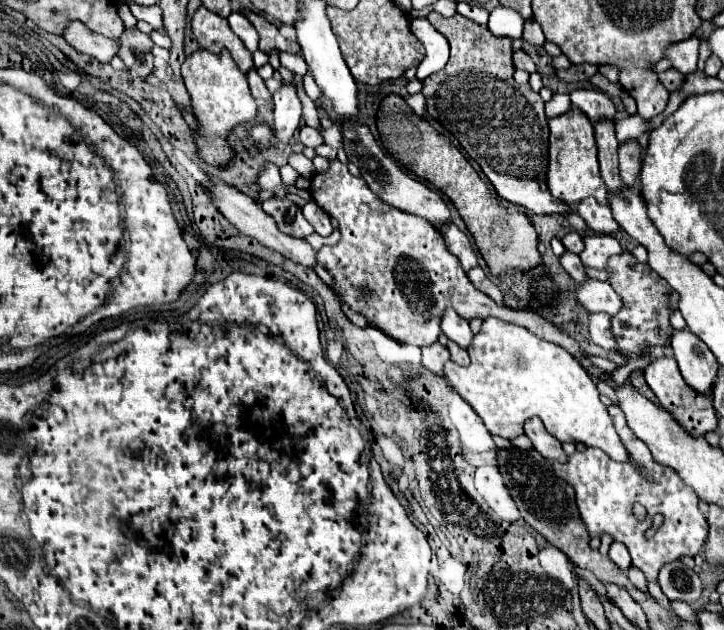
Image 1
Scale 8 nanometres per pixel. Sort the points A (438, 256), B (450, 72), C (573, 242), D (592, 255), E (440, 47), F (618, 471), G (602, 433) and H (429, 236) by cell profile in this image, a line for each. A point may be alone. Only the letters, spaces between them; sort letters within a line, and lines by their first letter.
A H
B
C
D
E
F
G

